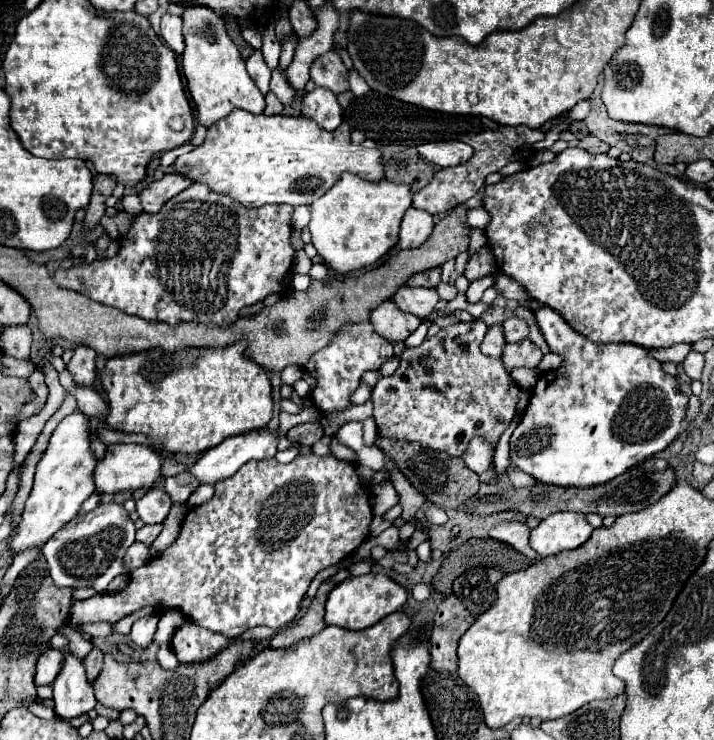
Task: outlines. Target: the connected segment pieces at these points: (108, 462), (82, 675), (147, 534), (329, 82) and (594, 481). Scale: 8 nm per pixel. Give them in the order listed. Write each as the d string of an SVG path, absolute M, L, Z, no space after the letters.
M112 444L104 460L98 462L94 470L94 482L98 492L122 492L122 490L150 490L162 478L162 458L156 450L140 444Z
M64 654L64 666L52 684L54 688L54 710L62 720L72 720L76 716L88 714L96 706L96 696L92 684L86 680L86 670L82 660L72 654Z
M146 524L146 526L142 526L138 532L136 532L136 542L144 542L146 546L152 546L152 542L156 540L156 536L160 534L160 530L162 530L162 526L160 524Z
M334 50L324 54L322 58L318 58L312 64L310 76L316 82L316 86L328 88L334 94L342 94L342 92L350 90L350 86L348 86L348 68L344 66L342 58Z
M540 308L534 312L536 314L536 320L538 320L538 326L550 346L552 352L556 354L562 354L564 356L564 362L562 366L550 374L540 374L538 378L538 384L534 386L532 390L532 398L530 398L530 404L518 424L518 428L514 430L512 438L510 438L510 460L514 466L518 466L520 470L524 470L526 474L530 474L532 478L536 478L538 482L542 484L554 484L554 486L562 486L562 488L568 488L568 486L576 486L576 488L588 488L588 486L600 486L600 484L606 484L608 480L620 476L622 472L626 472L628 468L636 466L638 462L646 460L648 456L664 450L680 432L684 432L688 428L688 420L684 418L686 416L686 406L688 406L688 398L684 394L678 392L678 384L674 380L674 376L668 376L662 372L660 368L660 362L650 358L648 356L648 350L640 348L640 346L632 346L632 344L596 344L596 342L590 342L588 338L584 338L582 334L578 334L576 330L572 330L568 326L568 322L564 322L564 318L560 314L556 314L552 308Z

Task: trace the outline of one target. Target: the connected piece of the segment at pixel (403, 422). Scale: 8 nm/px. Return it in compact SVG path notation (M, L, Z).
M480 318L470 322L456 322L426 338L418 348L404 350L398 370L392 376L380 378L372 390L378 434L384 438L418 442L424 448L444 452L452 458L462 458L468 442L476 436L496 446L516 414L520 388L504 370L500 358L490 358L480 352L480 344L486 332L488 326Z

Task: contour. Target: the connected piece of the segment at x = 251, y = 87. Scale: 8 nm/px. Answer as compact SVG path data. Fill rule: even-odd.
M206 6L186 8L182 20L186 40L186 50L182 56L182 72L186 76L188 92L196 106L196 122L210 128L236 108L248 110L252 114L262 114L264 96L248 76L244 60L240 58L238 48L234 46L234 42L226 32L226 22Z

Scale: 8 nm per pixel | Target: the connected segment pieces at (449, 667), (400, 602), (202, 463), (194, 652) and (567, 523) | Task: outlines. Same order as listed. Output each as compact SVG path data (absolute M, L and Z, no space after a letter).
M454 596L438 606L434 616L434 630L430 636L430 666L442 672L456 672L458 668L458 640L472 626L474 616L464 608L464 604Z
M366 574L366 576L352 576L338 584L326 602L326 624L334 624L346 630L364 630L380 622L384 616L402 610L408 600L408 590L384 574Z
M266 428L226 438L220 446L204 452L202 458L188 470L202 484L214 484L222 478L228 478L228 474L234 474L242 464L250 460L274 458L278 452L278 438L280 430L270 432Z
M196 624L178 628L172 640L172 648L178 656L178 662L184 662L184 664L208 660L216 656L222 648L226 648L226 644L228 644L226 636L200 628Z
M556 512L530 532L530 546L536 550L538 560L542 560L564 550L580 548L592 536L592 530L584 514Z

